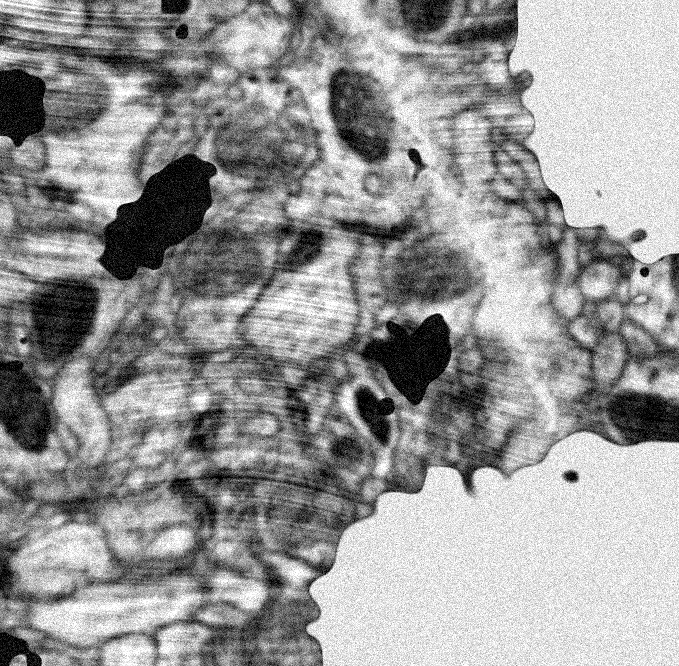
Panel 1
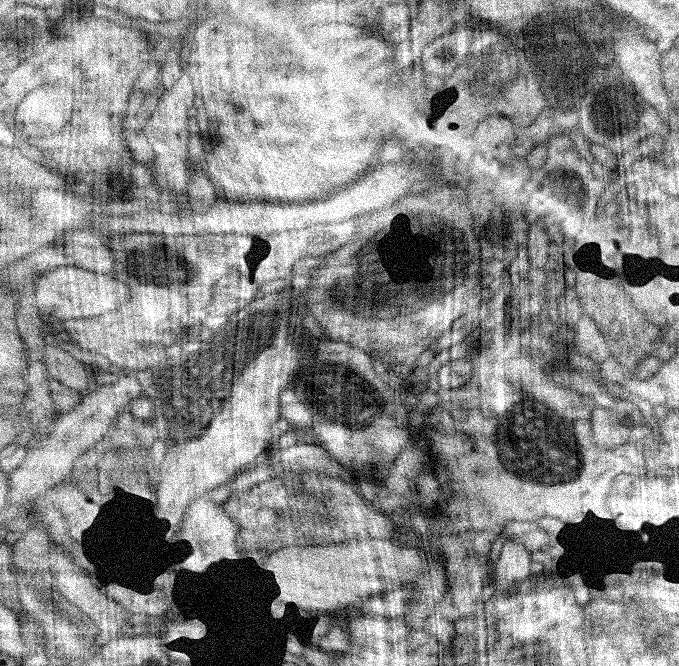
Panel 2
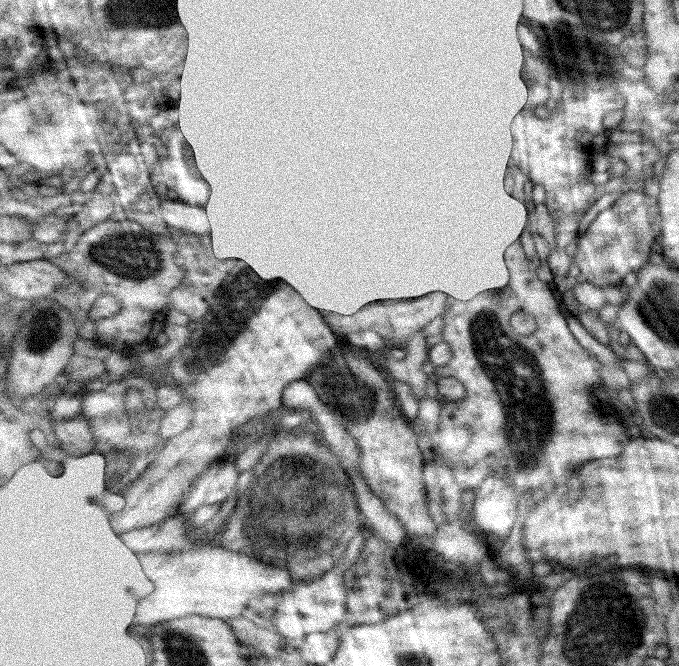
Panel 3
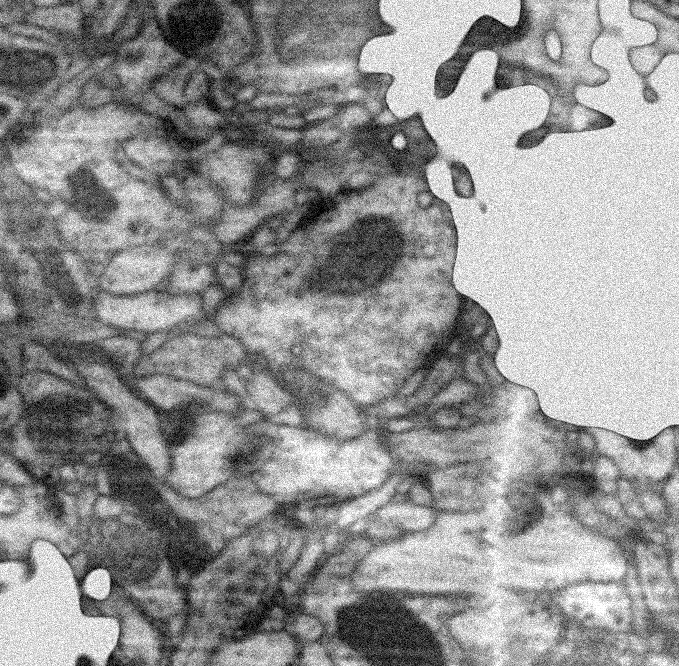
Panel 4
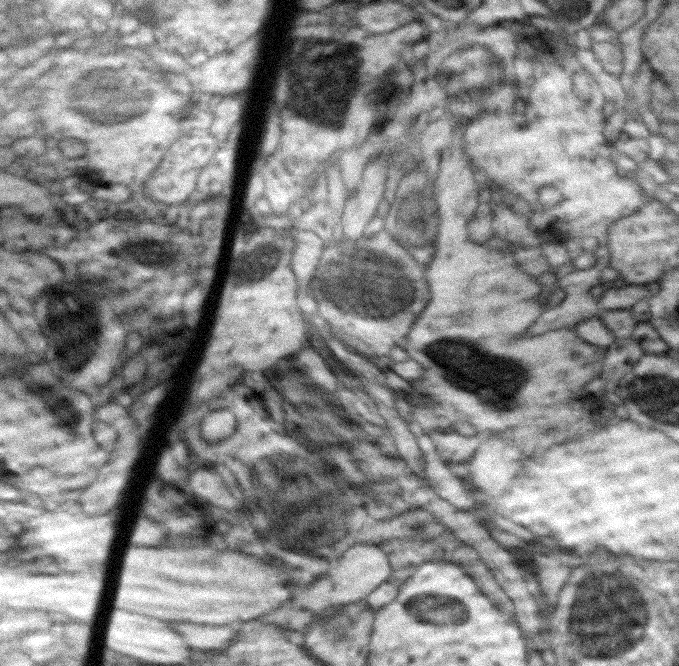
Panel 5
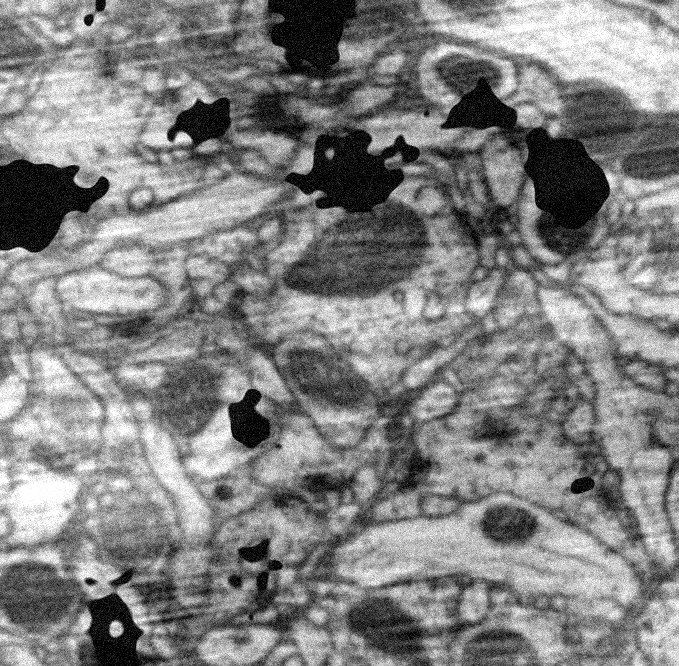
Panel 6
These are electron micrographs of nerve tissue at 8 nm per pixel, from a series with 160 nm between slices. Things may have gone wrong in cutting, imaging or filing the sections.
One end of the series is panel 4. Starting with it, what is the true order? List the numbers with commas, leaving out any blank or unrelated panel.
4, 6, 2, 3, 5, 1

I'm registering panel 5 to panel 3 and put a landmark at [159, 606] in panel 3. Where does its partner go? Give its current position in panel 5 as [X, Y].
[212, 607]

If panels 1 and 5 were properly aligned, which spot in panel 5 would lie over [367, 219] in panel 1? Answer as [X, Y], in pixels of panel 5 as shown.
[323, 217]

